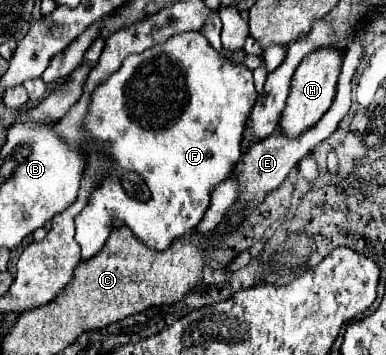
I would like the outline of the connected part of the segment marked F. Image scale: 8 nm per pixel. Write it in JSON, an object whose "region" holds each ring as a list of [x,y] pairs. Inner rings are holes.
{"region":[[[200,32],[176,34],[164,44],[128,56],[122,68],[94,90],[84,128],[94,142],[108,148],[120,168],[138,172],[144,178],[150,188],[150,200],[146,204],[130,204],[130,196],[120,186],[120,174],[108,174],[106,182],[90,196],[88,206],[76,216],[76,242],[82,248],[82,260],[96,256],[112,230],[122,224],[152,250],[166,250],[172,240],[190,234],[210,204],[212,188],[226,180],[232,164],[240,158],[244,122],[256,98],[252,70],[226,60]]]}

